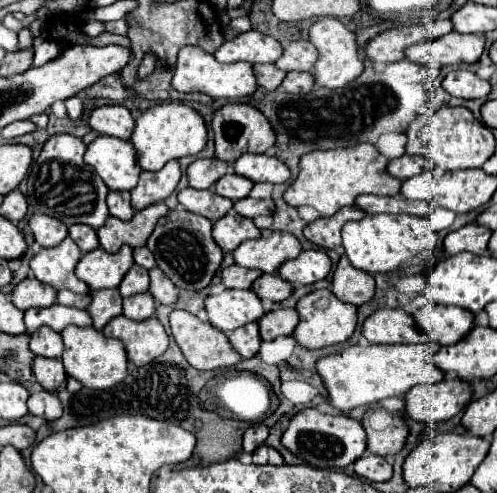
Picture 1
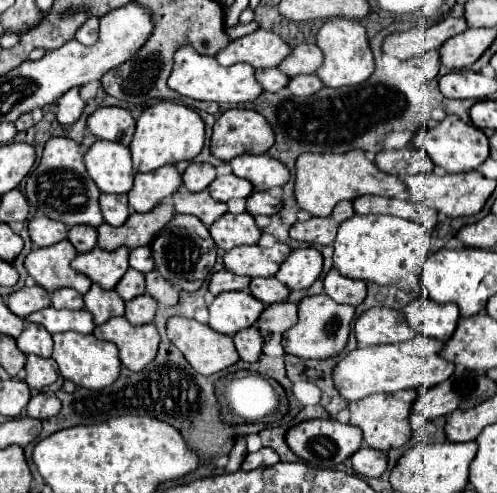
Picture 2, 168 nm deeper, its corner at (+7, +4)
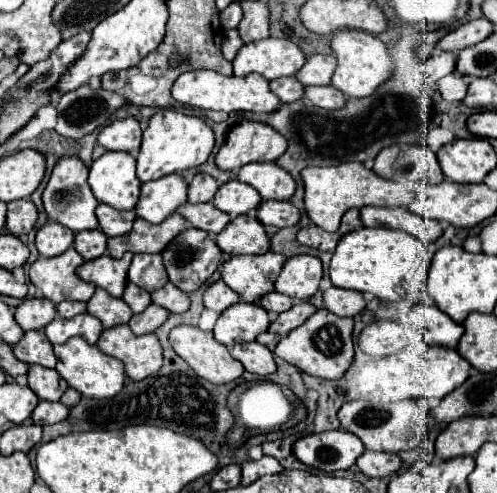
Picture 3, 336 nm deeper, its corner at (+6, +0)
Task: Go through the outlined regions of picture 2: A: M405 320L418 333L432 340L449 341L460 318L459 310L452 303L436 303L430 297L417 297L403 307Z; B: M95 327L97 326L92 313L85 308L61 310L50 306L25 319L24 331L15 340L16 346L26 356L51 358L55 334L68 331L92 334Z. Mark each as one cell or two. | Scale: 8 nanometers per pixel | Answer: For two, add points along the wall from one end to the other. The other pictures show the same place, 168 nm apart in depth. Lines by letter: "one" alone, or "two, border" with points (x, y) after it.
A: one
B: two, border (25, 322), (31, 321), (40, 324), (52, 336)

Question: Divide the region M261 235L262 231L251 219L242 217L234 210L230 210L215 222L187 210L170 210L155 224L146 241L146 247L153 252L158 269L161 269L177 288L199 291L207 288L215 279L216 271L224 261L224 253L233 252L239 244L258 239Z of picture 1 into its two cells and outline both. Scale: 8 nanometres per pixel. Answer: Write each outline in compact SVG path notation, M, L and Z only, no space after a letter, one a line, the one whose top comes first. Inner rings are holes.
M170 210L155 224L146 241L146 247L153 252L158 269L161 269L177 288L199 291L207 288L215 279L216 271L224 261L225 252L213 241L212 228L210 219L187 210Z
M230 210L219 220L212 222L212 239L225 253L233 252L244 241L258 239L262 231L248 217Z

